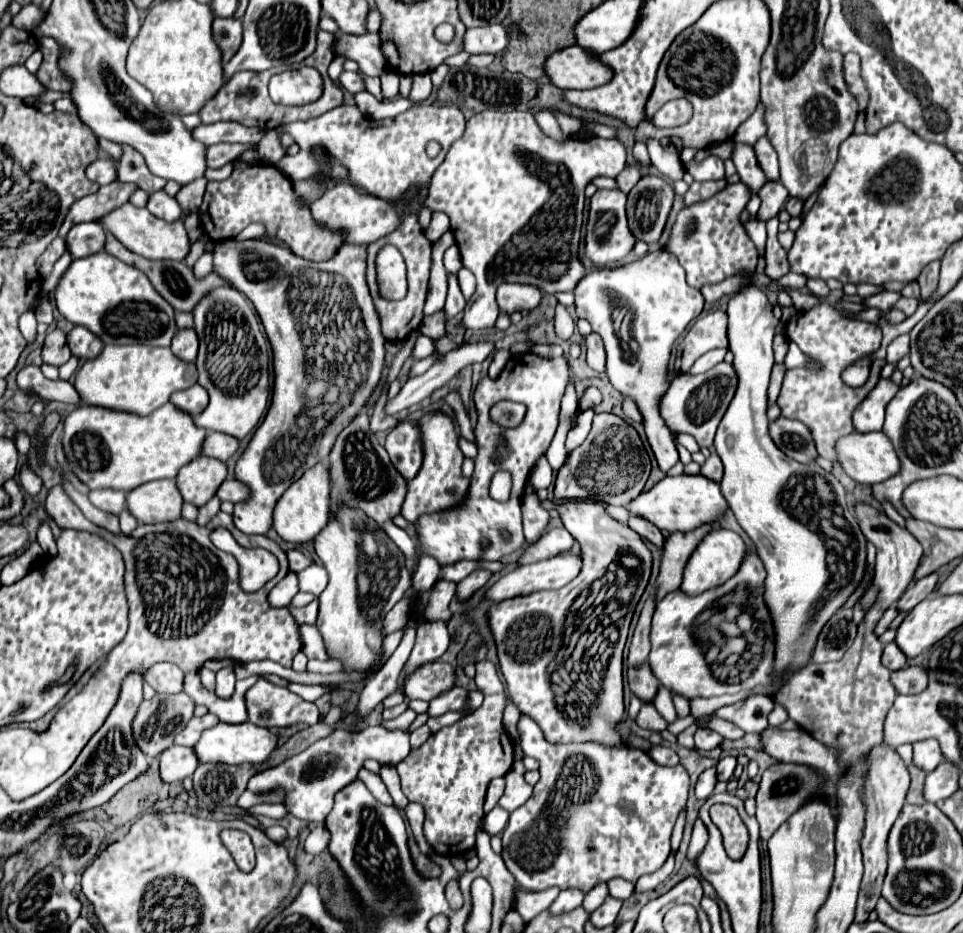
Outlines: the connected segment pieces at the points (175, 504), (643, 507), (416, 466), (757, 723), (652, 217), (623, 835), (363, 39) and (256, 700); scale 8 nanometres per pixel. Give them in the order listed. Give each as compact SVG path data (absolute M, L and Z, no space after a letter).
M154 480L128 492L126 508L140 524L172 522L182 516L182 496L174 480Z
M682 474L682 476L666 476L652 490L642 492L638 498L634 498L628 504L628 508L632 514L648 518L660 530L690 532L704 524L714 524L716 520L720 520L728 510L728 502L724 502L718 482L708 480L702 474L698 476Z
M400 422L386 438L384 448L392 464L406 480L414 478L422 466L422 444L416 422Z
M750 696L744 702L718 708L710 716L698 718L698 722L708 722L710 718L724 718L724 720L736 724L738 728L742 728L744 732L760 734L768 726L766 718L772 710L774 710L774 700L772 698L768 698L768 696Z
M646 174L638 180L638 184L628 194L628 226L636 240L644 240L646 244L658 242L668 212L674 202L674 190L662 176Z
M520 716L518 722L518 732L520 732L520 746L524 750L526 756L532 756L540 762L540 780L534 786L534 792L530 796L530 800L520 806L518 810L514 810L510 814L508 826L502 834L502 860L506 864L506 868L510 870L510 874L516 878L516 882L530 890L530 892L542 892L548 890L552 886L558 886L560 890L568 890L568 888L578 888L582 892L592 890L596 884L600 882L608 882L616 876L622 876L630 882L636 882L640 876L644 874L652 874L656 872L666 858L670 856L670 836L672 836L672 828L674 822L678 818L678 812L686 806L686 798L688 798L688 788L690 788L690 778L688 772L684 770L684 766L674 766L674 768L666 768L656 764L644 750L636 750L636 748L624 748L624 746L604 746L604 744L594 744L594 742L580 742L580 744L550 744L542 730L528 718L528 716Z
M367 33L364 36L340 34L336 44L336 56L340 54L350 60L356 60L366 76L382 76L384 72L388 72L386 60L380 52L378 33Z
M264 678L246 692L248 722L264 728L292 726L292 724L316 724L318 708L312 702L302 700L288 688L274 686Z

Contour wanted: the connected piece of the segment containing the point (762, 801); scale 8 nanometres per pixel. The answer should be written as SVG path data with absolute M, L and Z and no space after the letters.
M778 762L774 766L770 766L764 774L762 774L762 782L760 782L760 790L756 794L756 820L760 824L760 838L768 840L782 822L786 822L792 812L796 812L804 800L816 792L824 792L828 794L832 800L832 810L836 808L834 804L834 792L836 792L836 782L830 780L828 776L822 776L820 772L804 766L804 764L784 764Z

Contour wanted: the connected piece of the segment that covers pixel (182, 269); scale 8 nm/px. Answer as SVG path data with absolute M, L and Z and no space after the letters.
M106 232L106 252L120 258L126 264L132 264L134 268L140 268L148 280L152 282L152 286L156 288L156 292L168 300L168 304L176 310L176 312L192 312L192 308L196 308L196 304L208 296L208 292L212 288L220 288L220 286L230 286L226 280L222 280L218 274L210 272L204 278L196 278L192 268L188 268L184 262L172 262L172 260L144 260L142 256L136 256L134 252L128 252L128 248L124 248L110 232Z

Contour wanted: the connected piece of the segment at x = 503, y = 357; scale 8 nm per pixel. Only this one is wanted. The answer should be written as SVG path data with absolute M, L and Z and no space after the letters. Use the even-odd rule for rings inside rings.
M496 350L493 355L490 367L488 369L488 375L499 376L499 374L504 369L504 366L508 362L510 356L511 353L507 350Z

